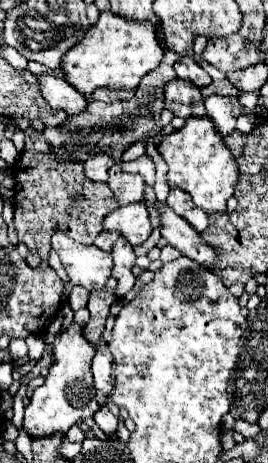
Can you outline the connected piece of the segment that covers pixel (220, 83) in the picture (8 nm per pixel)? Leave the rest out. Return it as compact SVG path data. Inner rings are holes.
M202 57L195 58L196 62L211 76L212 82L209 86L201 88L201 96L211 96L211 94L218 94L221 96L237 96L239 90L233 88L233 84L229 84L226 75L221 71L217 70L215 67L211 66Z

